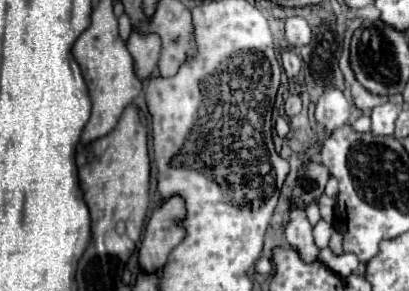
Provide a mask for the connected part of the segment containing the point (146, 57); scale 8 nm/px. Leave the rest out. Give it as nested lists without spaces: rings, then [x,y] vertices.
[[[132,31],[130,39],[128,39],[128,51],[134,59],[136,77],[140,81],[146,81],[158,63],[158,55],[160,55],[158,35],[140,35],[140,33]]]

